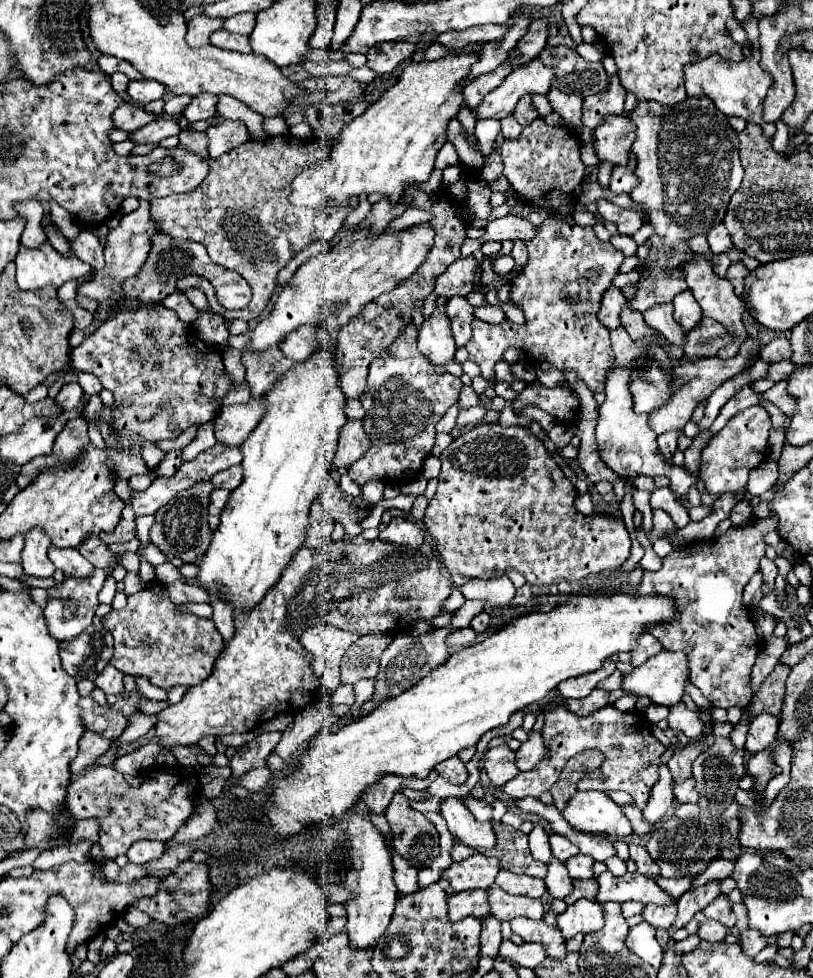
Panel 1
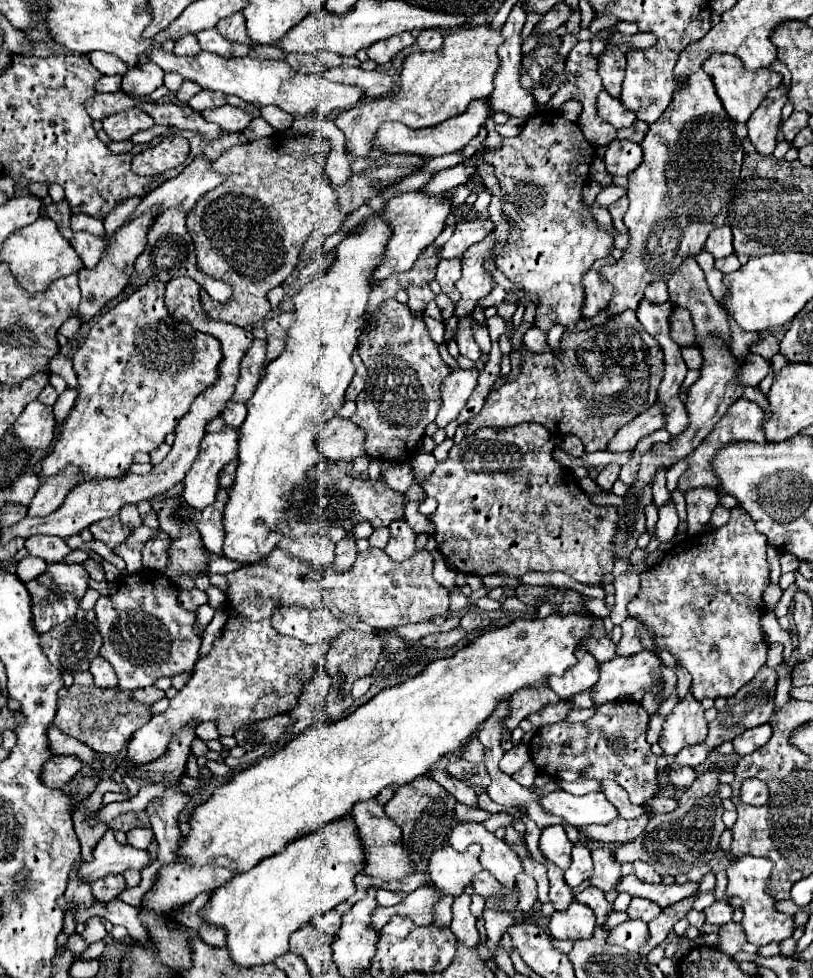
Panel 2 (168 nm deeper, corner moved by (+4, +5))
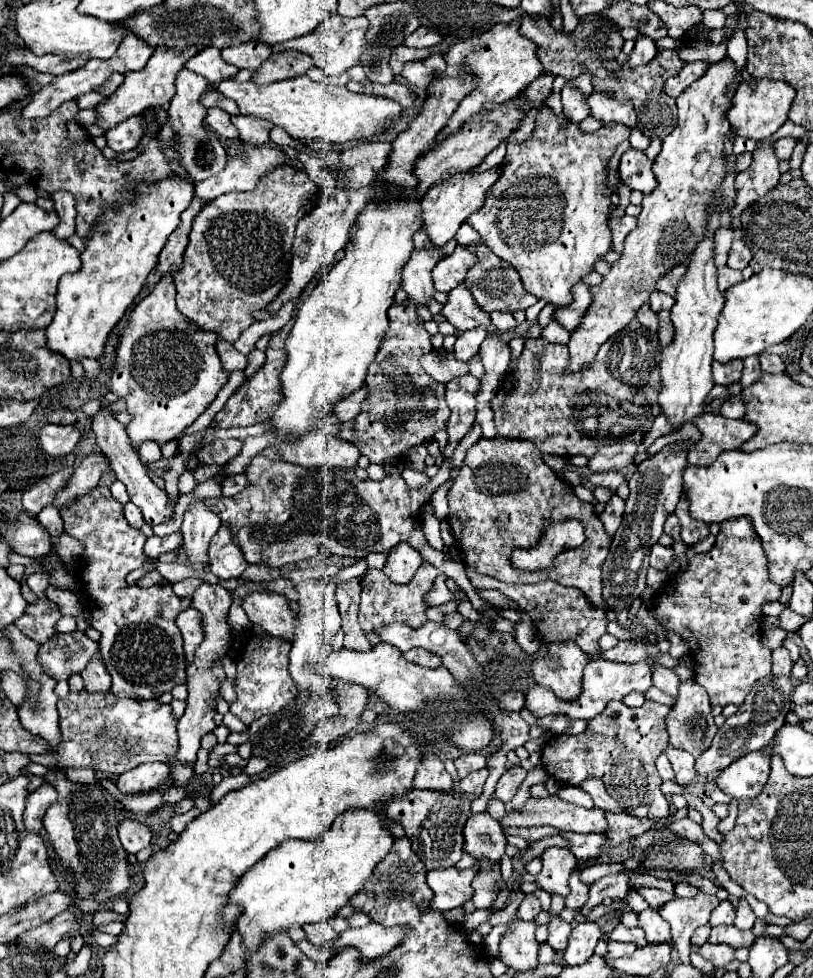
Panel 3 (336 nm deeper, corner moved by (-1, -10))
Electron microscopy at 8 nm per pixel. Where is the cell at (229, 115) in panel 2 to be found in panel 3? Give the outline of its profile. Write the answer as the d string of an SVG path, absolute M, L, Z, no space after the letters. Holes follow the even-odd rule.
M238 115L238 117L232 117L232 123L234 127L238 129L240 133L240 141L244 145L252 145L252 147L262 147L270 141L268 137L268 131L272 129L272 123L270 121L262 121L262 119L256 119L256 117L244 117L244 115Z

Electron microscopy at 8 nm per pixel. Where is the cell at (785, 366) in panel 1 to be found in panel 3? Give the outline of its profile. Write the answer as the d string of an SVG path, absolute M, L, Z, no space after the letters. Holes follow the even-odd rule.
M732 395L730 399L726 399L720 413L728 419L742 419L742 415L746 413L746 403L742 401L742 395Z

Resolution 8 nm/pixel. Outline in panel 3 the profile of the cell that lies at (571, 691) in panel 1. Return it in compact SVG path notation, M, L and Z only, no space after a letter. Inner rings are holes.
M564 643L554 647L550 645L548 653L534 661L532 677L540 687L554 691L562 701L574 703L582 693L582 671L588 663L588 657L576 643ZM554 659L554 663L550 663Z

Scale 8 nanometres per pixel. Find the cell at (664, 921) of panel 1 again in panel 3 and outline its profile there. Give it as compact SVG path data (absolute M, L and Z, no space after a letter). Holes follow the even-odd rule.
M650 907L638 913L638 927L642 927L646 931L648 943L670 941L670 925Z

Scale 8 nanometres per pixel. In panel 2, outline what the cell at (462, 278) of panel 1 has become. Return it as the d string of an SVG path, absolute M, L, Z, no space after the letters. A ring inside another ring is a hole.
M453 258L453 260L441 260L441 262L439 262L435 280L439 282L441 290L443 290L453 302L459 300L457 290L455 290L455 282L457 282L459 276L461 276L461 260L459 260L459 258Z

